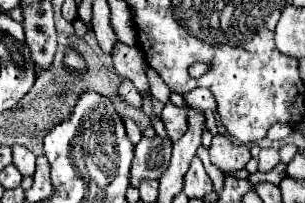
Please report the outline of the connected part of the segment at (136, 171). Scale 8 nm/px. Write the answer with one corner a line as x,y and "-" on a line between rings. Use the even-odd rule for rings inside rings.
141,137
141,141
135,145
135,157
131,165
131,187
139,187
141,179
159,179
169,167
169,161
171,161
171,141
161,137
155,139

